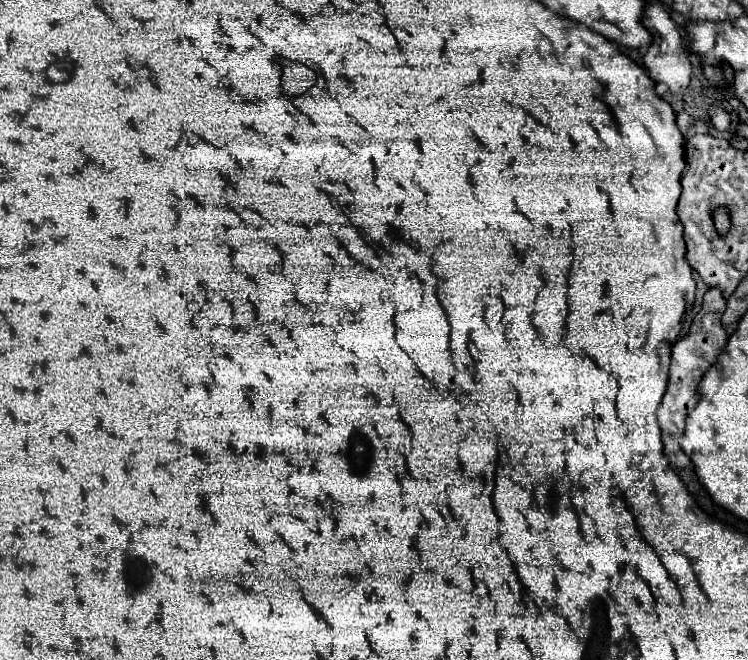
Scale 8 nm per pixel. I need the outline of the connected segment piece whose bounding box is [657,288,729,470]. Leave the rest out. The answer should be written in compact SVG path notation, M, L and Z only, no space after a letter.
M709 288L705 294L705 300L703 300L703 308L695 316L689 332L681 340L677 340L671 348L671 376L669 376L667 392L657 410L657 418L659 418L663 446L665 446L663 452L675 470L689 466L689 458L683 454L683 450L679 446L679 438L685 432L685 418L687 418L689 410L693 410L701 398L699 384L701 384L703 374L717 362L717 356L723 352L723 348L727 346L727 340L729 340L727 328L721 322L721 316L725 310L727 310L727 300L721 296L721 290Z

